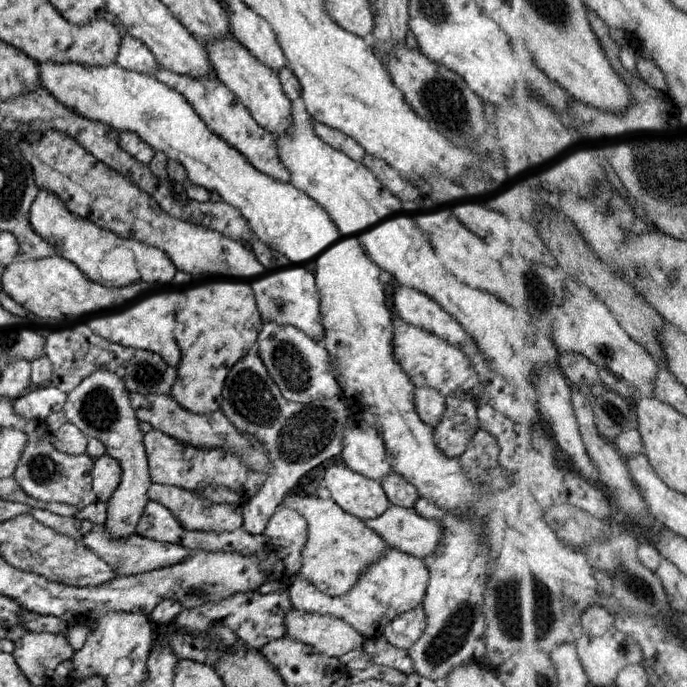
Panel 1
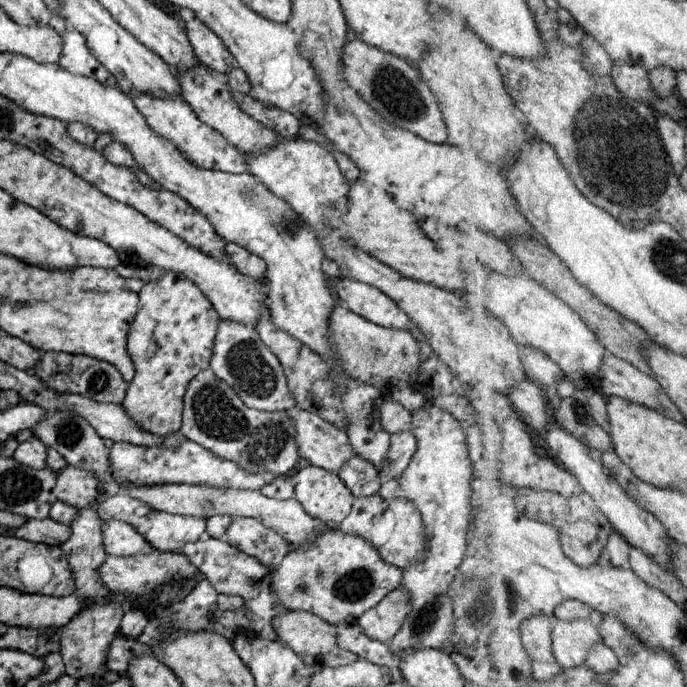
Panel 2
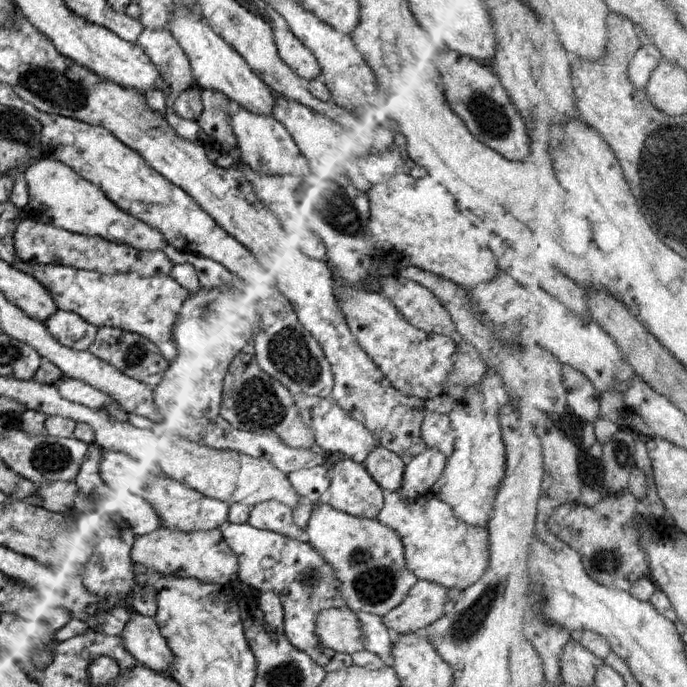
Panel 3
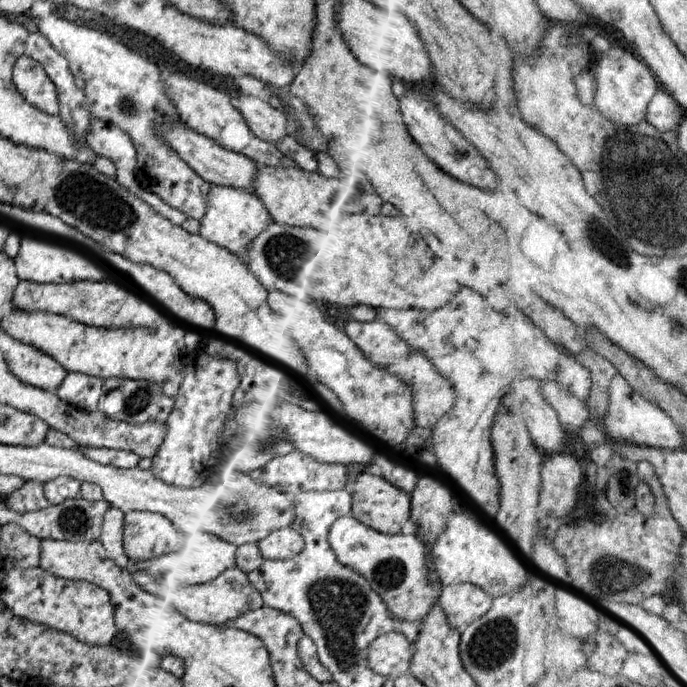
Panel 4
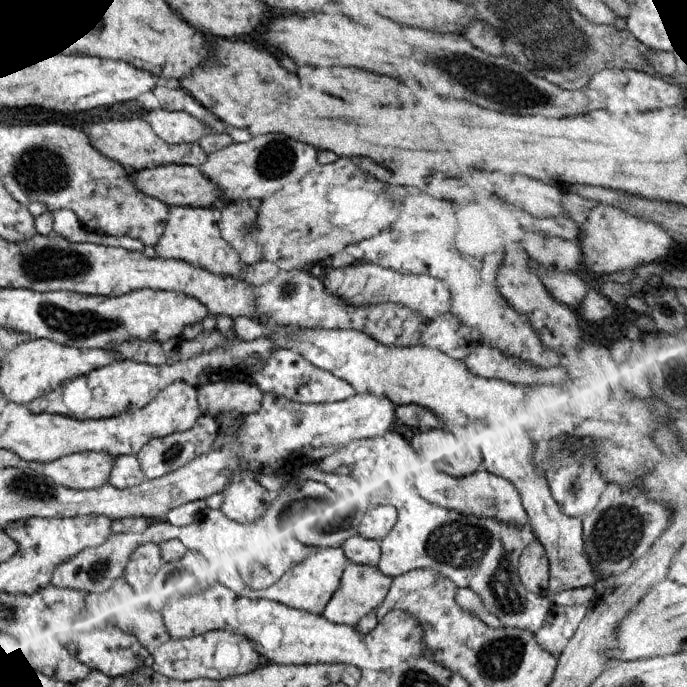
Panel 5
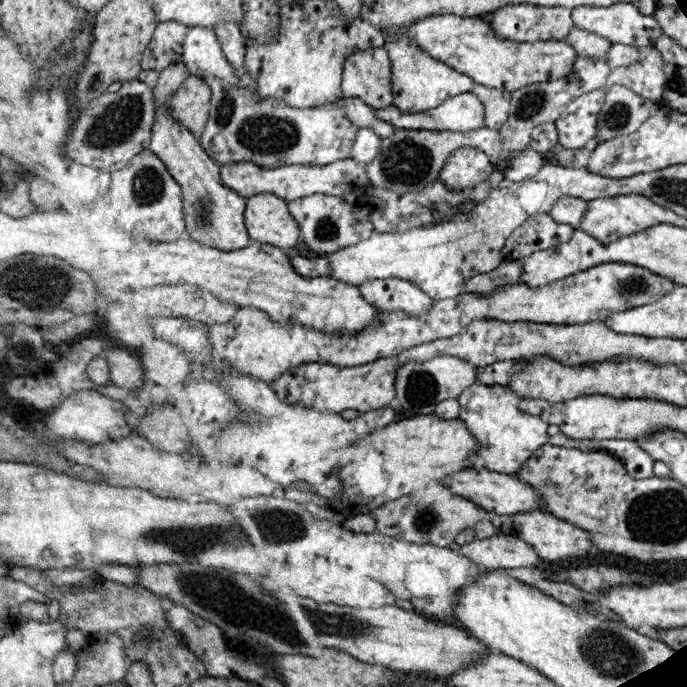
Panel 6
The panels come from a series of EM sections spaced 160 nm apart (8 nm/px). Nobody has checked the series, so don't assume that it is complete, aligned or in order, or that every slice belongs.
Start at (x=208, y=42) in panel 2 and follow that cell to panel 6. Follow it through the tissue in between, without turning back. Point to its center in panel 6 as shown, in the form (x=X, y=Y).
(x=501, y=549)

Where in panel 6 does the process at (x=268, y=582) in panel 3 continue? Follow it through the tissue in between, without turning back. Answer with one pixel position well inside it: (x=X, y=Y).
(x=239, y=125)

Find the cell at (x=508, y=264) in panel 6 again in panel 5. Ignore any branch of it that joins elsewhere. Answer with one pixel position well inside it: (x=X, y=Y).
(x=216, y=399)

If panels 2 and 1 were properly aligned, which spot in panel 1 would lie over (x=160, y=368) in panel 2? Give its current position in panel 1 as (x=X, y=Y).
(x=197, y=351)

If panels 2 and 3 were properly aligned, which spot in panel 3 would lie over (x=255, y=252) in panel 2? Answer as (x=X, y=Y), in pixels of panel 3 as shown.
(x=317, y=242)

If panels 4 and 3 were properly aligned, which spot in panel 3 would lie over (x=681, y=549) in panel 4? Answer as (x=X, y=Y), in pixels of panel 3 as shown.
(x=673, y=544)

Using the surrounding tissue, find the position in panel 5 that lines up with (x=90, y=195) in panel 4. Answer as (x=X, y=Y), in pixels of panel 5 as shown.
(x=47, y=255)

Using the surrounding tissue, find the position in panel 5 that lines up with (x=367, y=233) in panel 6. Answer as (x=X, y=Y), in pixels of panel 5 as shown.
(x=342, y=445)

